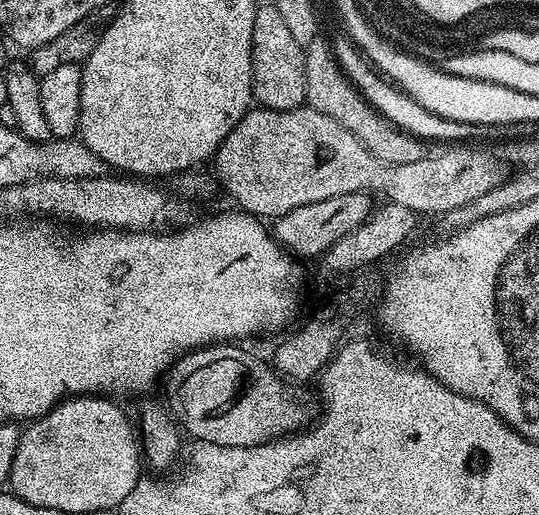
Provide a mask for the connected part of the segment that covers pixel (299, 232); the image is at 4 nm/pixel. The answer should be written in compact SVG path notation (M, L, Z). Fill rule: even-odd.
M356 192L355 194L339 194L339 198L323 198L323 202L310 202L307 206L299 206L291 210L285 216L276 217L272 235L281 241L282 248L286 252L296 253L301 256L324 257L325 253L333 247L339 238L351 234L364 224L365 219L373 215L375 211L374 197L368 192Z

